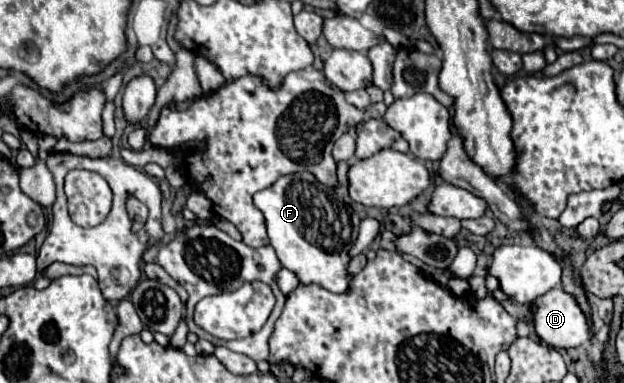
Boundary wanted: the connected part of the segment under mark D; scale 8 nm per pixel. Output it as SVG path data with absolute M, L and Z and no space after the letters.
M555 287L539 297L539 303L533 307L533 327L537 337L555 349L579 347L591 339L591 327L587 325L583 311L575 305L575 299L569 293L563 293L561 287Z

